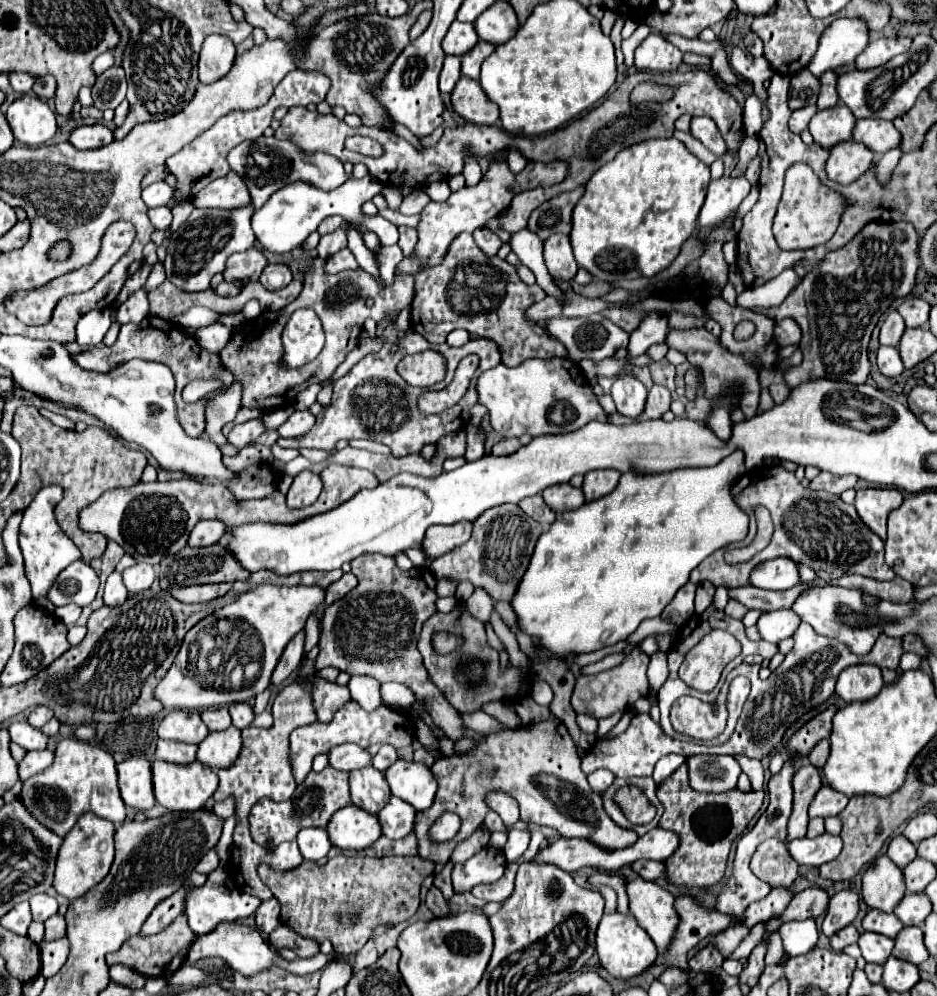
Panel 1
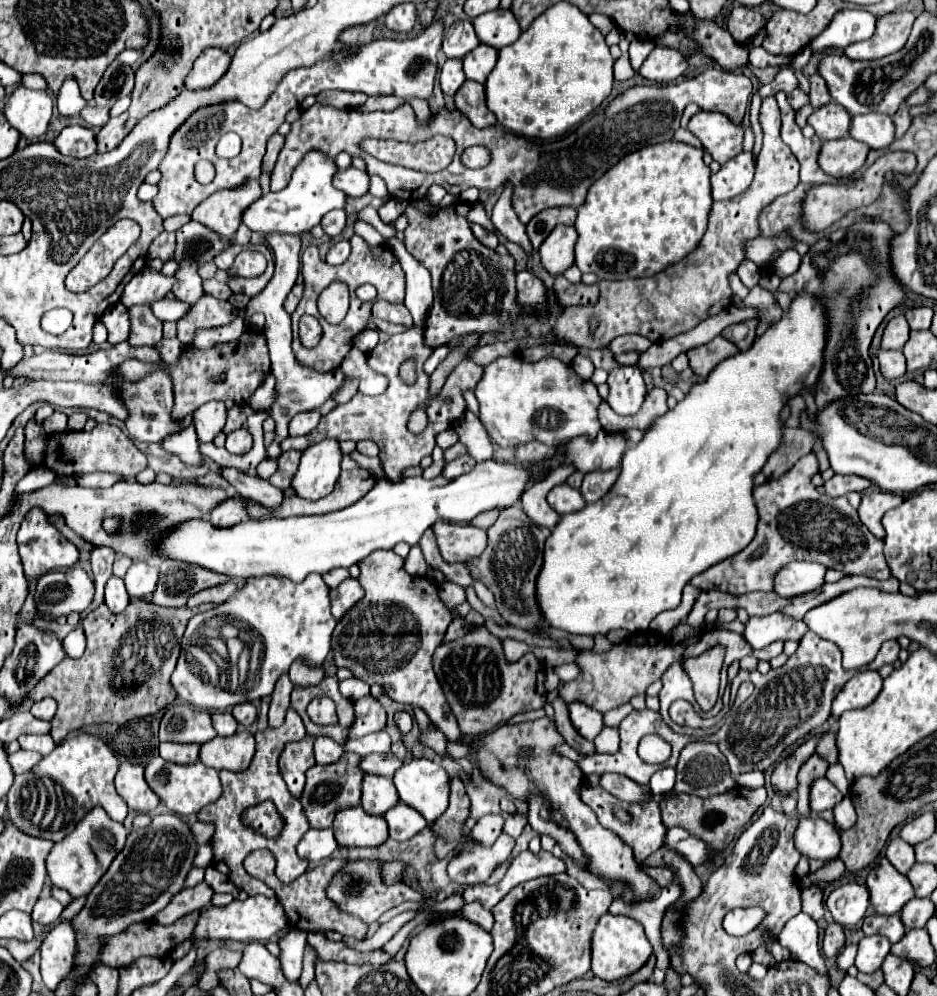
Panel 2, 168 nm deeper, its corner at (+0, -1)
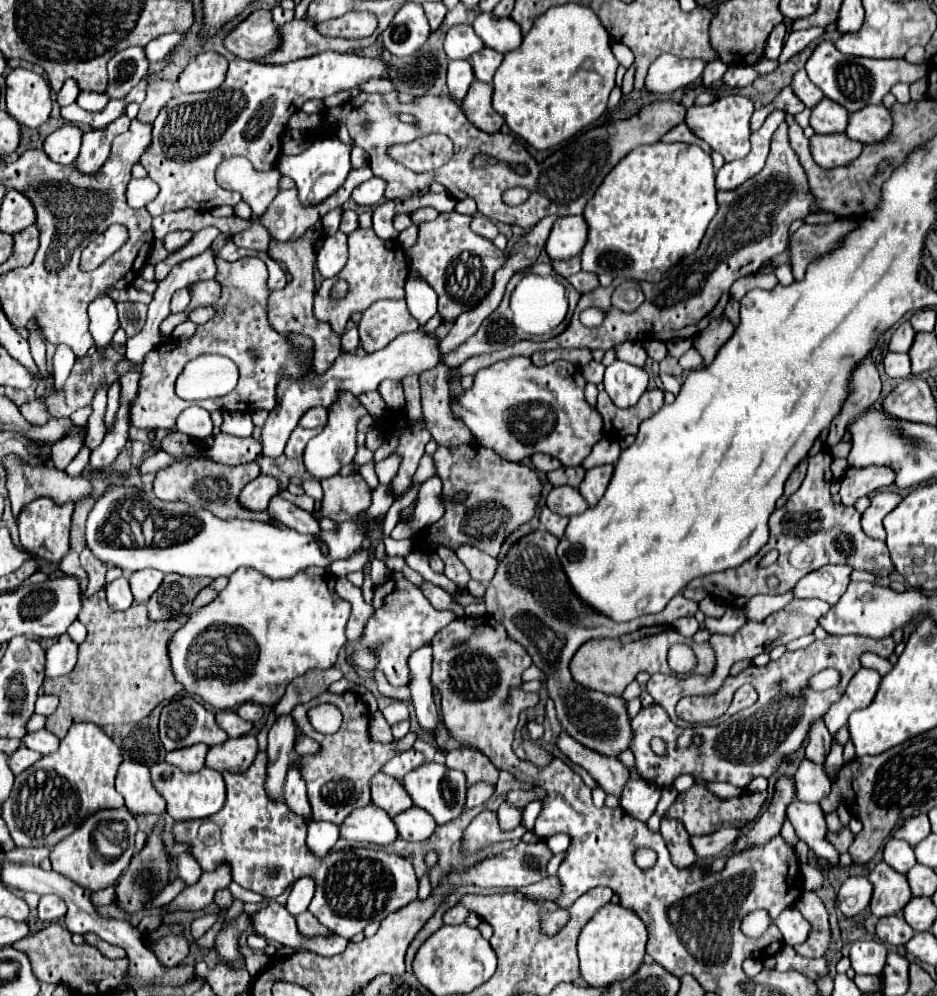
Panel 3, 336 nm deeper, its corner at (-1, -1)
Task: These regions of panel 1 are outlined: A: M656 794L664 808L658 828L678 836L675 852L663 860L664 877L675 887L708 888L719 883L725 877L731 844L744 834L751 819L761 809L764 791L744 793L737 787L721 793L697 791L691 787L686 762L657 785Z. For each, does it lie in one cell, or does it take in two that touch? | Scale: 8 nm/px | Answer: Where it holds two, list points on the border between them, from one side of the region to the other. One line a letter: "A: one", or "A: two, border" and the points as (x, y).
A: one

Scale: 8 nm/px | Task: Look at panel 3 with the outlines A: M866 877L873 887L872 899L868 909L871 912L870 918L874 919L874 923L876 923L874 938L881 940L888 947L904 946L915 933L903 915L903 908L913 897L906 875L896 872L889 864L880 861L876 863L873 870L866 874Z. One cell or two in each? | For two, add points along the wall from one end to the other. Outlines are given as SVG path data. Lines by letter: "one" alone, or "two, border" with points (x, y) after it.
A: two, border (902, 913), (885, 915), (875, 920)

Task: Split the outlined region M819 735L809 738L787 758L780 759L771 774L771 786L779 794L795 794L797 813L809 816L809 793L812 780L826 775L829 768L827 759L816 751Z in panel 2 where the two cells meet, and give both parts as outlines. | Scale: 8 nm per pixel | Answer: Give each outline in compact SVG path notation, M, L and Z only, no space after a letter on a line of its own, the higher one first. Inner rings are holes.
M819 735L809 738L801 744L787 758L780 759L775 765L775 770L771 774L771 786L779 794L795 794L798 787L798 773L801 766L816 751Z
M818 751L812 753L811 757L802 764L798 773L798 787L796 790L797 813L801 813L802 816L806 817L811 813L809 793L812 780L826 775L829 765L827 759L823 759Z

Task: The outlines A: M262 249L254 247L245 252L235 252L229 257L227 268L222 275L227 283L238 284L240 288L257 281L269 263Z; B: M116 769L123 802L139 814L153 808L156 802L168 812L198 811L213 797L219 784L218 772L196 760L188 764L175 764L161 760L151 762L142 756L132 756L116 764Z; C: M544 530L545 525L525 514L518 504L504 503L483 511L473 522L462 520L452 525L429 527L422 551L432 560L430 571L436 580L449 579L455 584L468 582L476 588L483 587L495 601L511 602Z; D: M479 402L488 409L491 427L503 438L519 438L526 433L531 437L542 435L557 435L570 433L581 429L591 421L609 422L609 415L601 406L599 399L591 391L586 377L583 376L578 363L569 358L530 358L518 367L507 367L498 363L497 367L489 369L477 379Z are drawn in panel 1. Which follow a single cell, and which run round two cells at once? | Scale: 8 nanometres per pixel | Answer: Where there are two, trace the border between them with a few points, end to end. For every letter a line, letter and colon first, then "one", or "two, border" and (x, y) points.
A: one
B: two, border (152, 762), (151, 779), (156, 801)
C: two, border (472, 522), (471, 535), (465, 542), (432, 560)
D: one

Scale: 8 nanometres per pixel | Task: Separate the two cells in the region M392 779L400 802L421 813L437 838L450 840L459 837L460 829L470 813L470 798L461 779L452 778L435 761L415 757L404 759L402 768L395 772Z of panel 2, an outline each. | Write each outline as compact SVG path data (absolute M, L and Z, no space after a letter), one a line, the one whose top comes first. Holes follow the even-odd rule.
M427 758L404 759L402 768L393 776L393 784L399 795L400 802L415 808L427 820L429 827L447 811L450 800L452 777L443 766Z
M453 777L447 811L432 824L437 838L450 840L459 837L460 829L470 813L470 798L465 792L462 780Z

